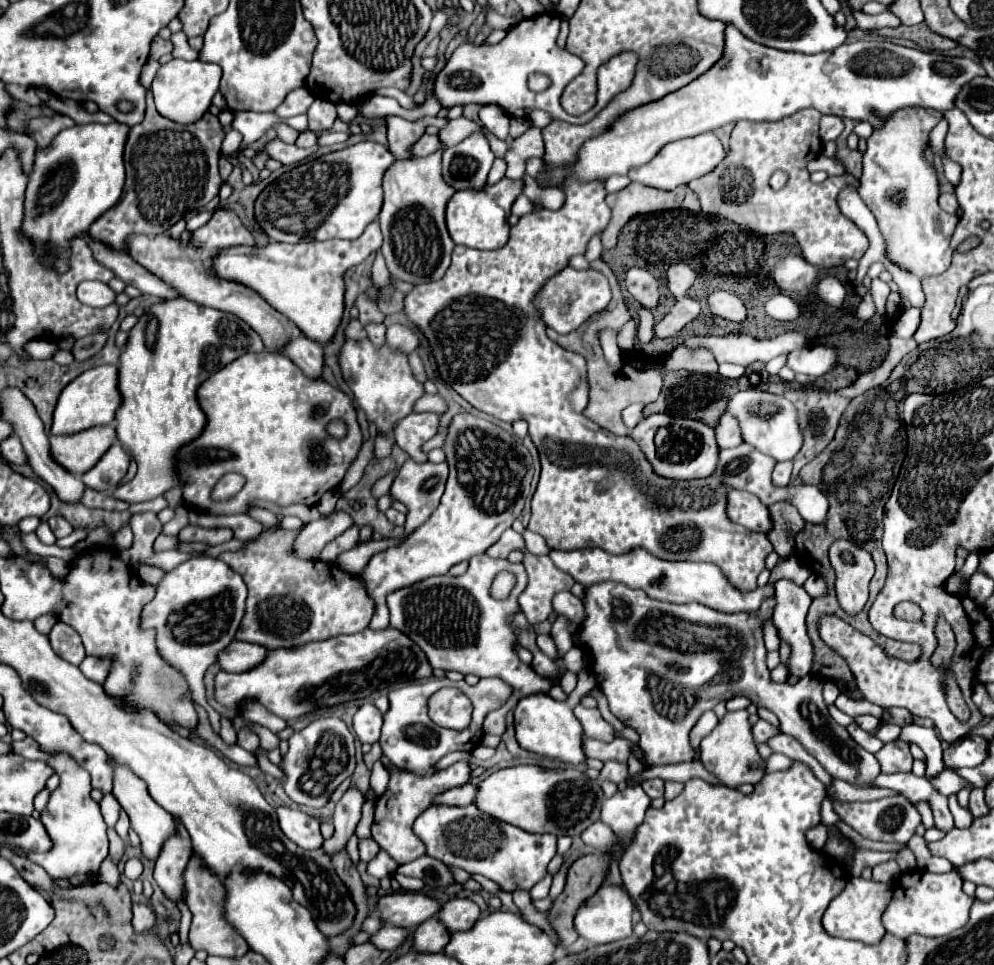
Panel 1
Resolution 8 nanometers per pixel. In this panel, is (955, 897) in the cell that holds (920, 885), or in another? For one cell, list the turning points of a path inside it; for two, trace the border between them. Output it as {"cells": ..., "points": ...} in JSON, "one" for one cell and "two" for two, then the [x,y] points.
{"cells":"one","points":[[936,896]]}

